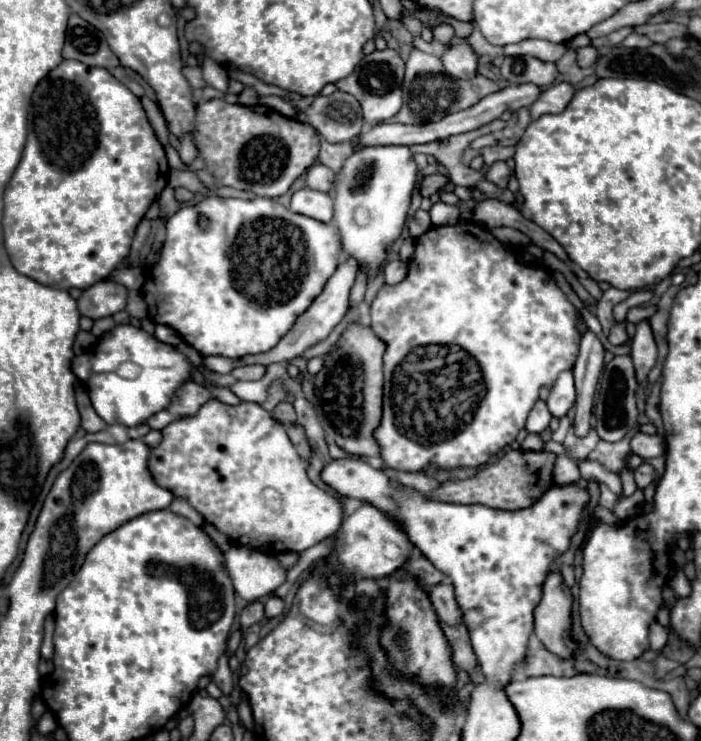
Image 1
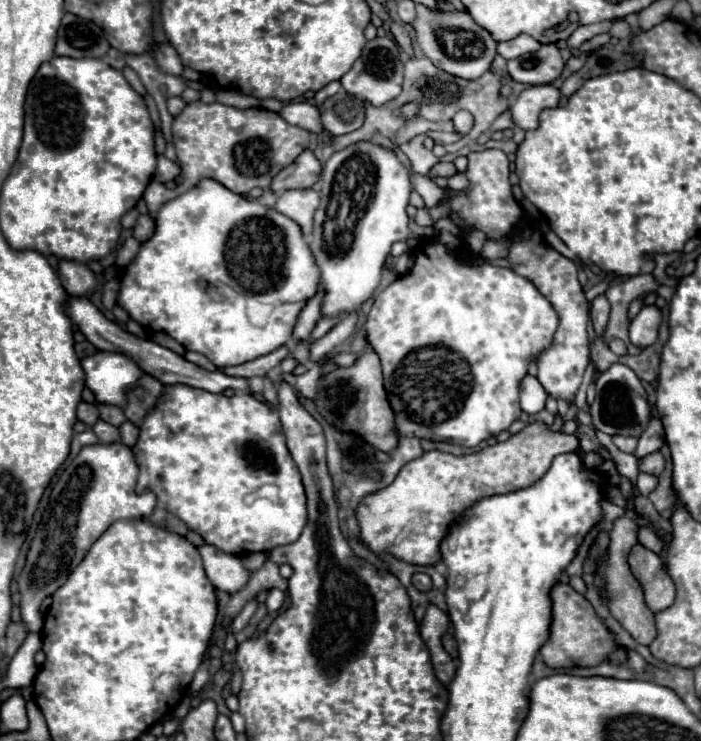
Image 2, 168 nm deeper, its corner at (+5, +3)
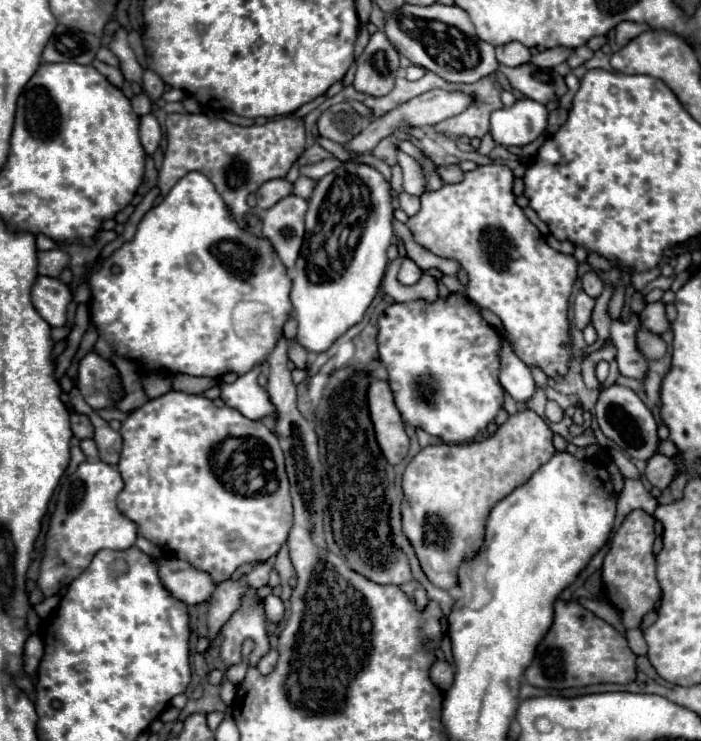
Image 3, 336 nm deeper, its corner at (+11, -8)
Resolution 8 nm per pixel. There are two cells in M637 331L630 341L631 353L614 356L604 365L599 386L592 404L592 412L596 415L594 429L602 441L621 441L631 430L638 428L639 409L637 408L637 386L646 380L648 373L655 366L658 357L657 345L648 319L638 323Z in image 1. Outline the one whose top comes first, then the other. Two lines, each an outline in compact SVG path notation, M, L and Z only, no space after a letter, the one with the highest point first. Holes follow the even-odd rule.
M648 319L638 323L637 331L630 341L633 365L638 383L646 380L648 373L655 366L658 357L657 345Z
M630 354L614 356L604 365L599 386L592 404L592 412L596 415L594 429L602 441L621 441L631 430L638 428L639 409L637 408L637 386L635 367Z

